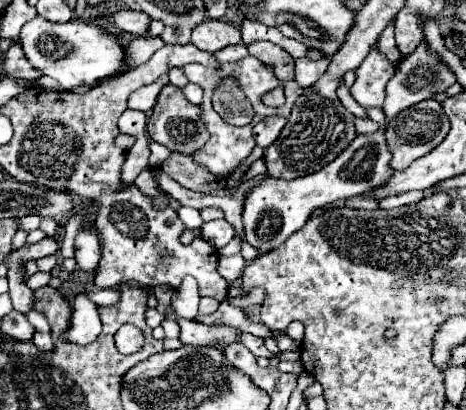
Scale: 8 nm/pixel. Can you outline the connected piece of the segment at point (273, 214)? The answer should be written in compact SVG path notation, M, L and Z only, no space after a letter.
M366 109L368 117L378 123L378 131L370 135L356 135L354 143L350 143L334 163L328 163L322 171L306 177L298 177L292 181L282 181L266 175L266 179L250 189L246 195L246 205L242 211L246 241L252 247L258 247L262 253L276 249L282 245L294 231L298 231L310 217L310 213L318 207L336 205L348 197L362 195L366 191L374 191L390 179L392 171L388 167L390 149L386 147L386 115L382 109Z

